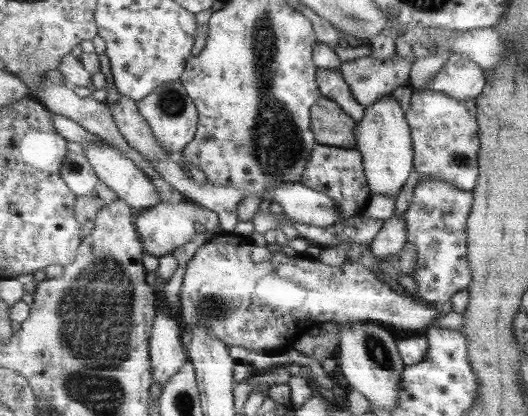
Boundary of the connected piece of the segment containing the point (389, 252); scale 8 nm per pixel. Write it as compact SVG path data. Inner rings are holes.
M402 214L389 218L383 224L381 233L371 244L371 250L379 260L389 260L393 254L402 252L407 242L407 219Z

